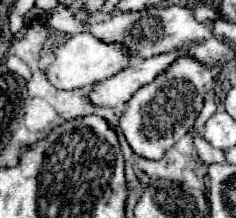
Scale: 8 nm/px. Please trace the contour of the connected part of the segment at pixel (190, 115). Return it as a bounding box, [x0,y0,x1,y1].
[121,59,217,159]

